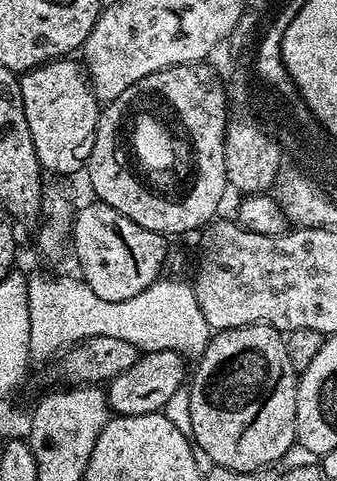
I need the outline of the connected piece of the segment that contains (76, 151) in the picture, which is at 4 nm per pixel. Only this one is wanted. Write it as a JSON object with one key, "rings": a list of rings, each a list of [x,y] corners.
{"rings":[[[58,59],[36,65],[29,72],[20,74],[19,80],[27,127],[42,170],[46,174],[71,175],[86,168],[95,143],[99,102],[83,76],[82,66],[78,62],[76,65],[73,59]]]}

